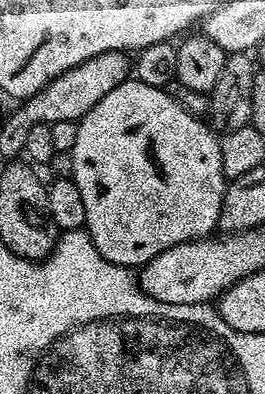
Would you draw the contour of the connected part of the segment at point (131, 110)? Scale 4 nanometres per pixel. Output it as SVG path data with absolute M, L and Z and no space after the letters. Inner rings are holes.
M134 78L122 80L116 88L109 90L109 94L105 94L105 98L101 98L101 102L97 102L97 106L93 106L93 110L89 110L89 114L85 114L77 121L76 141L69 151L71 158L69 176L75 181L77 190L81 190L81 203L85 205L85 231L91 235L97 250L110 264L120 264L122 268L135 270L173 246L184 244L187 240L210 237L218 229L221 202L229 183L221 166L219 142L220 137L200 117L187 113L177 101L164 92L164 89L145 86L145 82Z

